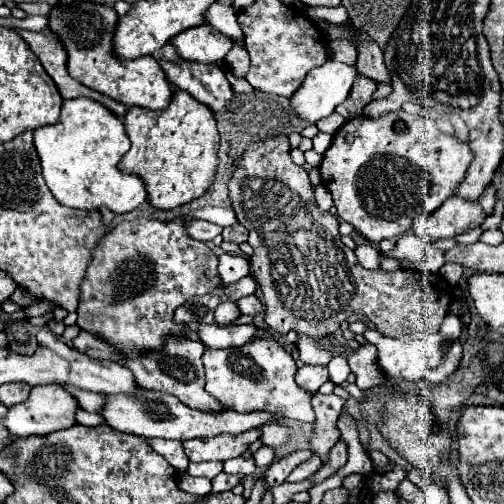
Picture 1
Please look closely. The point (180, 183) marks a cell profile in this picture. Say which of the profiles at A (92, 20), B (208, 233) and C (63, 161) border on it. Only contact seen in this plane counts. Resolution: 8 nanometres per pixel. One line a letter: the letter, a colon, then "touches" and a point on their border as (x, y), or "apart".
A: touches (153, 109)
B: apart
C: touches (123, 155)

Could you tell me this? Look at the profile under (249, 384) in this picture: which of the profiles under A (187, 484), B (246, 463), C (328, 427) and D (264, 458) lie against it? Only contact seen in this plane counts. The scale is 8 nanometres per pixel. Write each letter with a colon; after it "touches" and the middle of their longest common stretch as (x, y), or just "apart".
A: apart
B: apart
C: touches (313, 409)
D: apart

